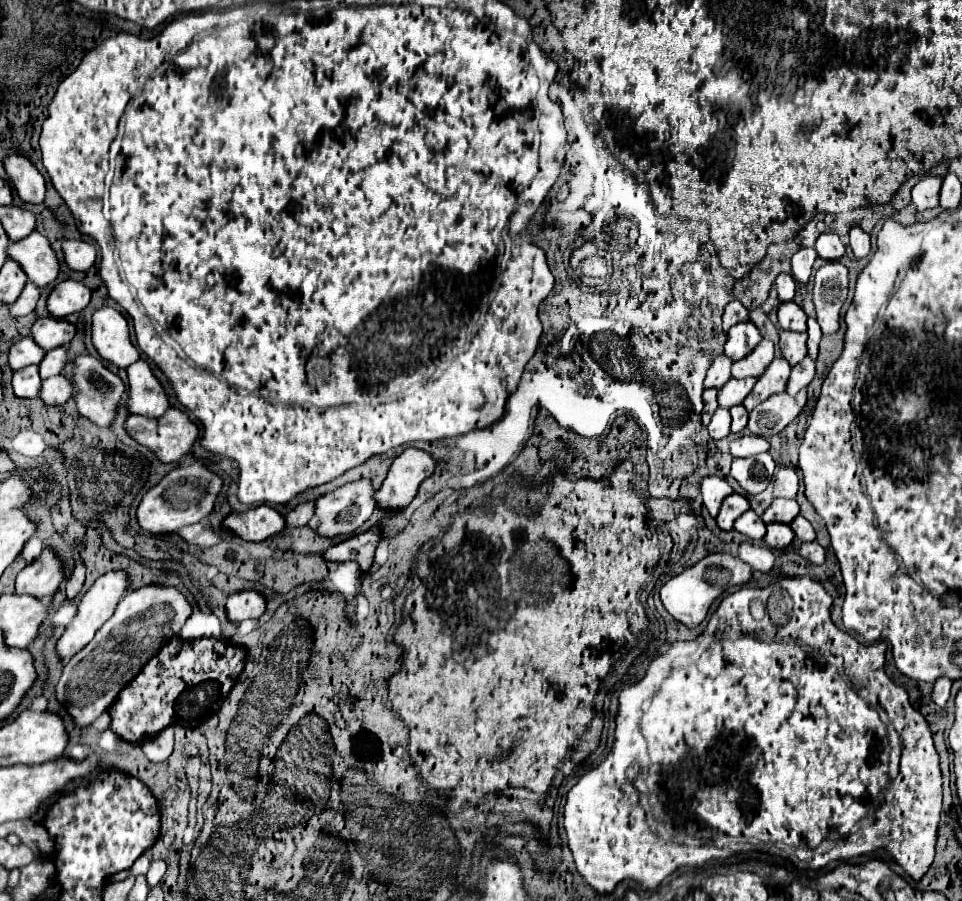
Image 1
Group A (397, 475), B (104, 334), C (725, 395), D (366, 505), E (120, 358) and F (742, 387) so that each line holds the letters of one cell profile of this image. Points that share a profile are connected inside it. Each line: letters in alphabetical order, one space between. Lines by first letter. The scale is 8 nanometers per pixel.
A
B E
C F
D

